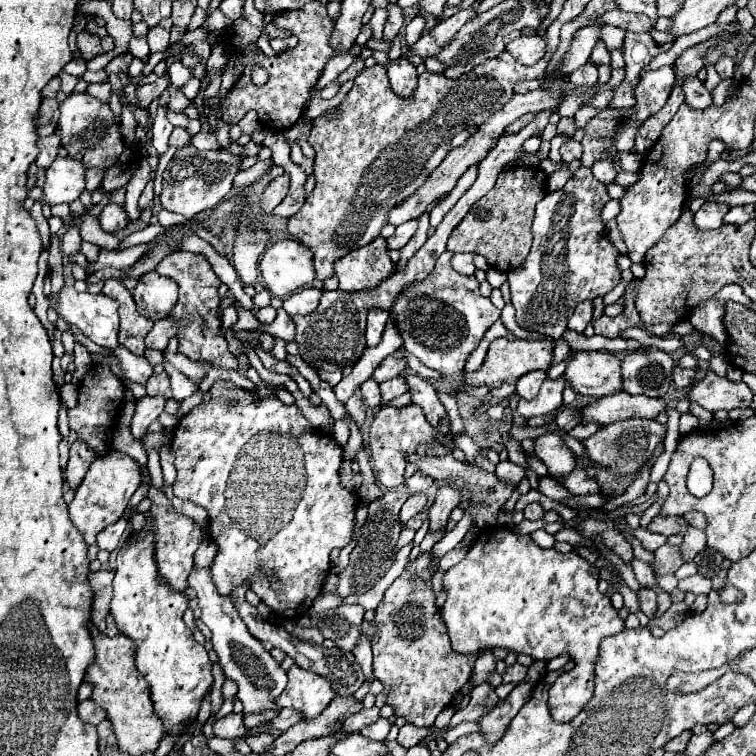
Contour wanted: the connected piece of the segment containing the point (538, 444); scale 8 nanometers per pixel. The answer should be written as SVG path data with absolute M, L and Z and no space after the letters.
M546 433L534 439L534 455L544 461L550 475L570 473L576 467L576 455L554 433Z

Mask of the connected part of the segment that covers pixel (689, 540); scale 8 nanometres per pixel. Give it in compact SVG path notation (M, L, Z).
M688 527L688 531L684 533L684 543L680 547L684 561L692 561L694 555L698 551L702 551L706 547L706 535L704 529L696 529L696 527Z

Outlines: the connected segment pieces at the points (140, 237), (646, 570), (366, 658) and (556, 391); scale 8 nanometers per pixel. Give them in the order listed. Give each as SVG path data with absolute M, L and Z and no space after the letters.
M154 223L154 225L148 225L146 229L140 229L140 231L136 231L136 233L132 233L132 235L128 235L122 243L120 243L120 247L128 247L128 245L138 245L138 243L148 243L148 241L154 241L158 235L162 235L166 229L160 225L160 223Z
M632 559L632 569L634 569L634 575L636 575L636 579L638 579L638 583L642 585L642 587L650 587L650 585L656 585L656 575L654 575L654 571L644 563L644 561L640 561L640 559Z
M364 635L360 637L360 643L358 643L358 647L354 649L354 655L356 655L356 659L358 659L360 667L362 667L364 679L366 679L368 683L372 683L372 681L374 681L374 671L372 671L372 651L370 651L370 641L368 641Z
M564 375L558 379L548 377L542 383L540 393L534 399L530 399L530 401L520 399L518 401L518 413L524 419L530 419L536 415L546 415L546 413L556 411L558 407L562 407L562 389L564 389Z

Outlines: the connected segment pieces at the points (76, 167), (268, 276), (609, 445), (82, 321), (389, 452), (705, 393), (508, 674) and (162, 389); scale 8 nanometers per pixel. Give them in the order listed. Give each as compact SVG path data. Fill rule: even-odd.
M56 157L46 169L44 201L50 205L72 203L86 189L86 167L70 157Z
M282 239L282 241L274 243L272 247L268 247L262 261L260 261L260 271L262 271L262 277L264 277L268 291L272 295L282 297L282 299L286 295L294 293L296 289L312 283L316 277L314 269L312 269L312 251L304 243L292 241L292 239Z
M626 419L626 421L616 421L612 425L604 425L592 437L584 439L582 445L586 449L588 459L608 469L612 475L634 475L652 457L654 447L664 439L664 435L666 435L666 425L660 425L658 421Z
M74 287L60 291L58 303L50 301L56 313L76 325L86 337L104 349L118 347L118 301L98 293L78 293Z
M406 405L400 409L394 409L394 407L380 409L374 417L374 423L370 427L370 437L368 437L368 453L370 453L370 461L374 465L378 483L382 483L388 489L394 489L400 483L404 483L402 481L404 467L406 467L404 455L416 453L416 447L420 443L432 443L434 439L436 439L436 429L426 421L420 407Z
M708 371L692 389L688 389L686 399L690 403L698 403L700 407L708 411L718 409L736 409L736 407L748 407L752 403L754 393L748 389L746 383L732 383L726 377L718 377L714 371Z
M514 663L514 665L506 667L506 671L502 675L502 683L522 683L524 677L526 677L526 667L520 663Z
M160 373L160 375L152 375L146 383L146 393L152 397L152 395L164 395L164 397L172 397L170 393L170 377L168 373Z

